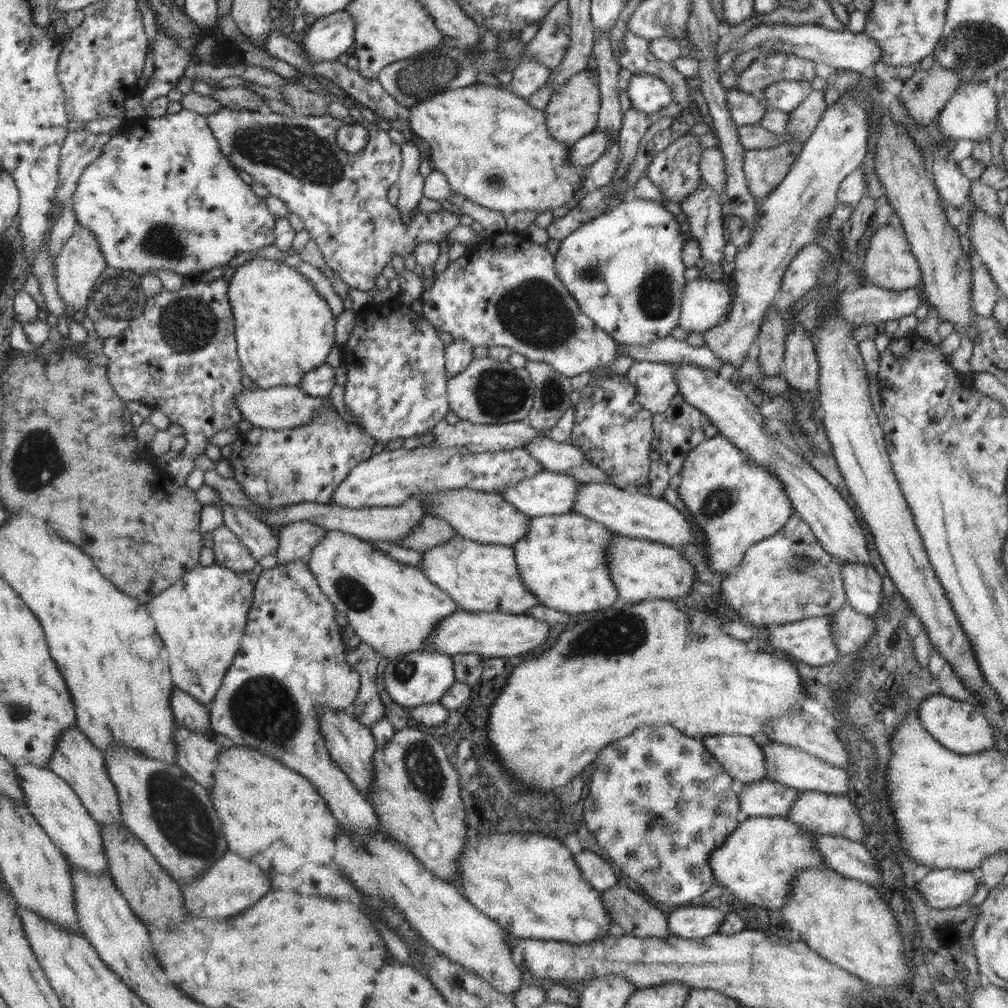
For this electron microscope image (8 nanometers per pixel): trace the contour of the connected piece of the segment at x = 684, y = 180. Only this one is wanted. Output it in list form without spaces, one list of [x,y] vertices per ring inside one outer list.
[[[684,134],[671,141],[663,152],[658,152],[657,156],[652,158],[645,176],[658,187],[663,199],[679,203],[684,197],[693,193],[703,181],[698,164],[700,164],[704,150],[706,149],[699,143],[699,138],[696,135]]]

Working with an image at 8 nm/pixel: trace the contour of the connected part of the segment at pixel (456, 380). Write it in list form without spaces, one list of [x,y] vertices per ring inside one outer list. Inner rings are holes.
[[[487,356],[474,358],[466,370],[447,379],[448,402],[461,420],[474,424],[499,425],[527,418],[533,407],[534,383],[524,368],[498,362]]]

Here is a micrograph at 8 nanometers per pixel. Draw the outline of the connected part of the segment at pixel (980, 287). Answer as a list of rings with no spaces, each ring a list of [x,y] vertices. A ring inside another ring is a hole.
[[[983,264],[980,271],[972,275],[971,309],[977,316],[991,316],[994,305],[1001,295],[1000,289],[994,284],[994,279]]]

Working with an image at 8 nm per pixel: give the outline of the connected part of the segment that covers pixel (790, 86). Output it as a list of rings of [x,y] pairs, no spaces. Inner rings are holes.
[[[782,80],[768,86],[761,93],[761,97],[769,108],[778,108],[782,112],[790,113],[804,101],[804,91],[798,81]]]

